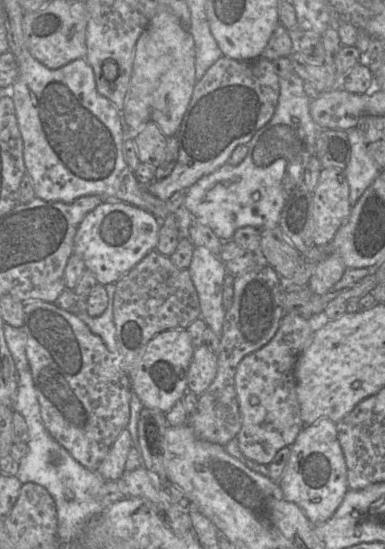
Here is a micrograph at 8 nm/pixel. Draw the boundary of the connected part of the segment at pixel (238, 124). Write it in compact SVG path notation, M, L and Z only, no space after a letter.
M221 56L197 81L183 120L176 134L179 142L178 160L169 176L146 185L148 191L162 201L182 189L189 189L202 177L228 163L232 152L241 144L248 144L255 133L273 117L280 96L280 77L273 61L259 56L250 60L235 60Z

